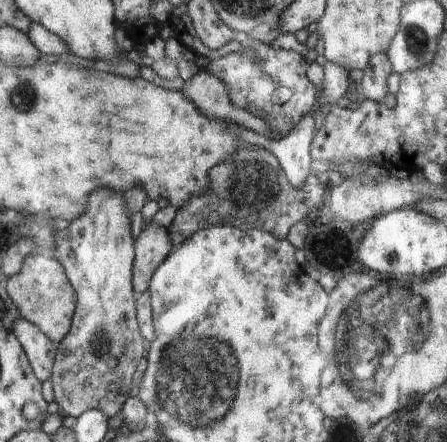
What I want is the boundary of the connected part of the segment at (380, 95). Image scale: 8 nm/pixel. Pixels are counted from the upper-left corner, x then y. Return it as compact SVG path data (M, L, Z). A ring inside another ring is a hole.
M385 53L374 55L362 72L360 91L366 99L383 103L388 94L388 78L392 67Z

